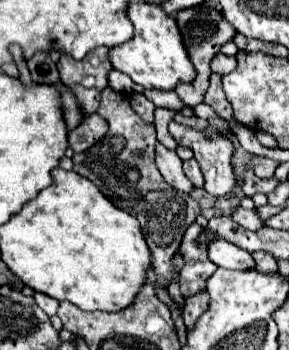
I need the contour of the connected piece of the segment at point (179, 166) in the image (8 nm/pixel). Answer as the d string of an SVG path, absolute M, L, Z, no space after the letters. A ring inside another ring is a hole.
M157 144L157 158L155 158L155 162L157 162L157 168L163 174L163 178L165 178L167 184L171 184L175 190L191 194L191 190L195 186L191 186L189 178L183 174L183 162L177 156L177 152L167 150L165 146Z

